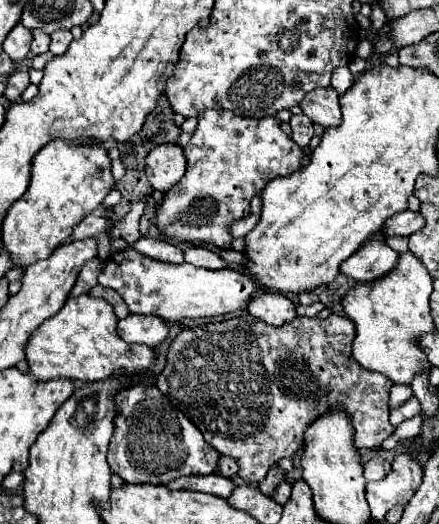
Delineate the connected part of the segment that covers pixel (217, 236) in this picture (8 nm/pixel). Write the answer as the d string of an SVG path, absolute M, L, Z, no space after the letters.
M204 110L202 114L198 114L198 126L192 134L192 140L184 146L186 174L164 194L162 202L156 208L156 228L178 244L204 242L220 250L228 250L234 240L230 226L250 214L252 196L260 194L272 178L296 172L300 168L302 154L304 152L300 150L300 146L280 130L280 122L272 116L256 120L238 116L232 110Z

